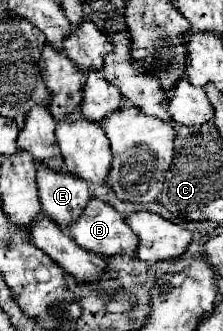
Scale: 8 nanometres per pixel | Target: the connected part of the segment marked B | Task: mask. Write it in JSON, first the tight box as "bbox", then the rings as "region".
{"bbox":[67,197,135,255],"region":[[[91,197],[87,201],[87,207],[81,211],[81,215],[67,227],[69,235],[75,239],[75,243],[87,251],[99,253],[99,255],[133,255],[135,253],[135,233],[131,227],[127,227],[121,213],[117,213],[109,203],[99,201]]]}

